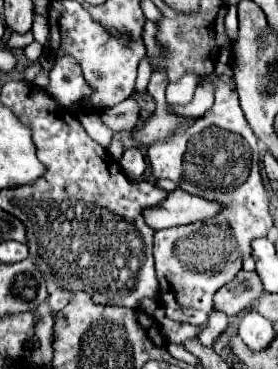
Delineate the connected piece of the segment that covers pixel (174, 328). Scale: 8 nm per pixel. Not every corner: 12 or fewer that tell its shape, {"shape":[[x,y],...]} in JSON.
{"shape":[[161,322],[161,332],[177,344],[197,336],[201,326]]}

